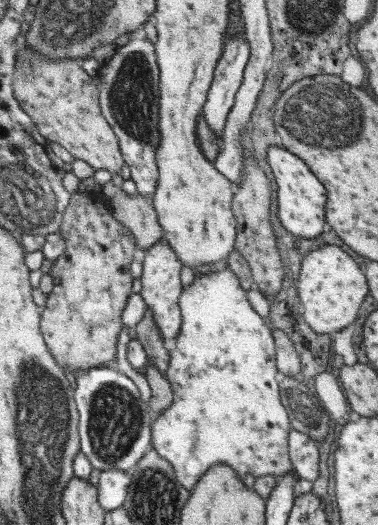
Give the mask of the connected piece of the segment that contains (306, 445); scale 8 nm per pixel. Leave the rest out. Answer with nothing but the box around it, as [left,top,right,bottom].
[287,429,319,482]

